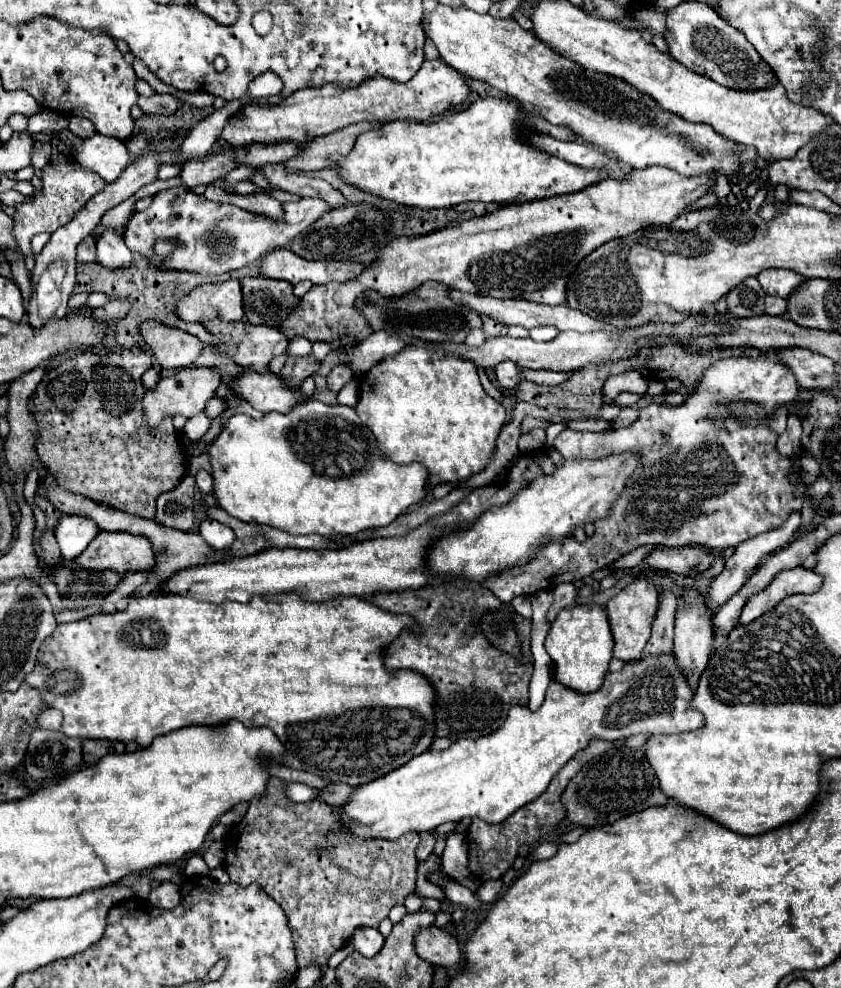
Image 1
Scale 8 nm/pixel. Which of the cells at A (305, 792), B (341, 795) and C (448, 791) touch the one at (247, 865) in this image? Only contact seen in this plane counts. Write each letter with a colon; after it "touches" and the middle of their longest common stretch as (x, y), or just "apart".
A: touches (293, 800)
B: touches (327, 802)
C: touches (369, 839)

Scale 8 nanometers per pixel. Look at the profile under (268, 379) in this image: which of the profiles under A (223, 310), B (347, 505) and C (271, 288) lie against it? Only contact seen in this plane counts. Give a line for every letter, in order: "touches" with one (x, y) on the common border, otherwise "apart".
A: apart
B: touches (288, 411)
C: apart

